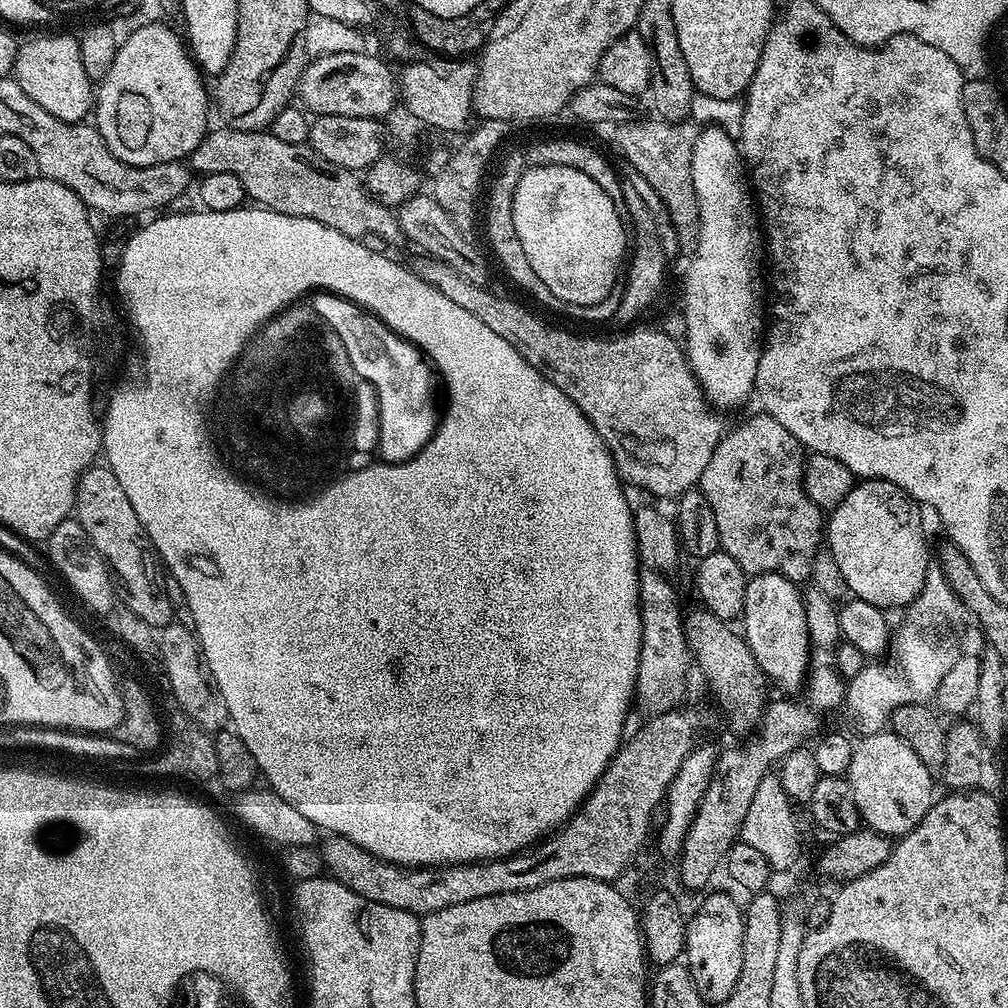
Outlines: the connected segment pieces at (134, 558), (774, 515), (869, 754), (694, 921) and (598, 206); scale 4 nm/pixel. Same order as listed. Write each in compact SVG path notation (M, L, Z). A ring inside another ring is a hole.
M93 466L87 468L80 475L76 482L74 519L82 526L82 530L86 530L90 542L100 551L100 556L108 565L123 607L134 610L134 614L138 614L138 618L143 618L145 622L150 622L150 626L158 629L173 623L169 595L166 594L165 589L166 569L156 552L150 534L146 534L142 522L138 522L138 513L134 510L134 506L130 506L130 498L126 498L126 490L122 490L122 482L118 482L118 478L114 478L111 468Z
M759 414L752 416L736 429L725 431L721 436L710 462L698 485L706 502L714 510L714 522L718 522L720 548L745 574L757 572L777 572L787 580L807 581L812 575L812 563L816 553L822 548L822 533L826 520L822 510L808 497L804 489L804 461L806 449L803 444L782 426L773 416Z
M891 730L865 735L861 744L852 750L846 779L854 794L854 802L860 811L861 821L873 832L881 832L889 838L899 838L912 832L922 822L934 803L932 796L933 769L927 768L910 750L901 736Z
M711 892L707 893L704 905L693 916L691 913L687 921L683 959L705 1000L709 1005L720 1006L730 996L741 971L745 913L740 904L736 905L734 897L724 892Z
M538 166L529 167L525 171L519 173L516 189L512 195L512 225L518 234L518 242L522 242L522 250L526 250L526 262L530 262L534 274L538 274L538 278L542 278L542 282L546 282L546 290L550 290L550 294L554 294L554 298L561 300L563 305L566 305L570 298L589 300L604 296L607 289L606 282L611 282L613 274L621 273L626 264L626 253L630 248L629 233L627 231L624 233L623 222L616 220L622 216L621 209L616 208L614 202L610 202L610 194L606 194L606 190L602 190L602 186L598 186L598 182L594 182L594 178L582 174L582 170L574 170L570 166Z

